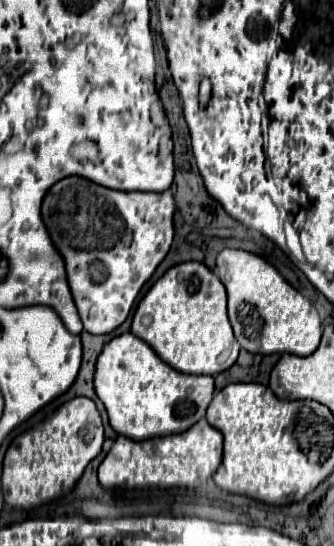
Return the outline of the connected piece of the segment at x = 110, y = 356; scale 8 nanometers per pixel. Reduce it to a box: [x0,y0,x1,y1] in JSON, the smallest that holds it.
[94,332,214,440]

